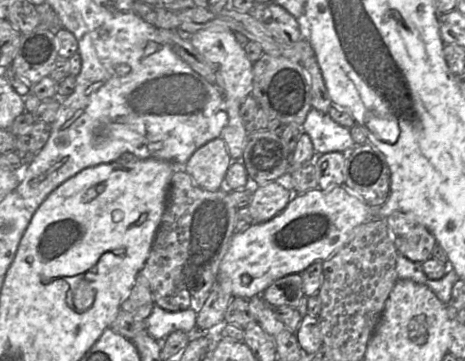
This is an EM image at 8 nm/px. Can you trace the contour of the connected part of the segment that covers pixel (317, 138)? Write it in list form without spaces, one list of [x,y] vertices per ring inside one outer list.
[[[314,108],[308,112],[302,124],[302,131],[310,137],[317,153],[343,153],[358,146],[353,141],[349,128],[333,121],[328,113],[322,113]]]

